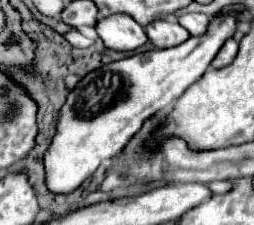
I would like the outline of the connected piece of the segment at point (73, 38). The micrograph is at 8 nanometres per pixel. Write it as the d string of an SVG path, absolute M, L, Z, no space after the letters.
M70 31L70 33L66 33L64 37L68 39L68 43L70 43L72 47L78 47L78 49L86 49L86 47L90 47L90 45L94 43L92 39L84 37L84 35L82 35L82 33L78 33L78 31Z

